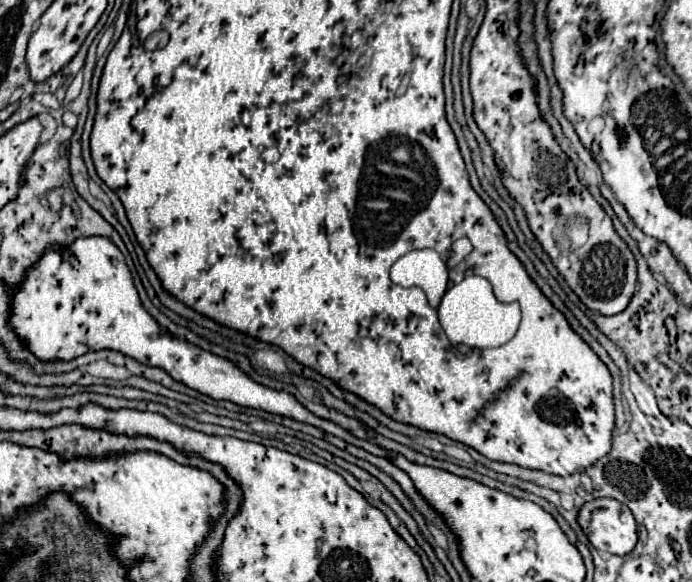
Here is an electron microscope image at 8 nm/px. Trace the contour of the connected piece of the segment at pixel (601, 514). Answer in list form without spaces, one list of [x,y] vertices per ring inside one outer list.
[[[594,499],[578,511],[578,525],[598,551],[628,555],[636,541],[636,521],[616,499]]]

